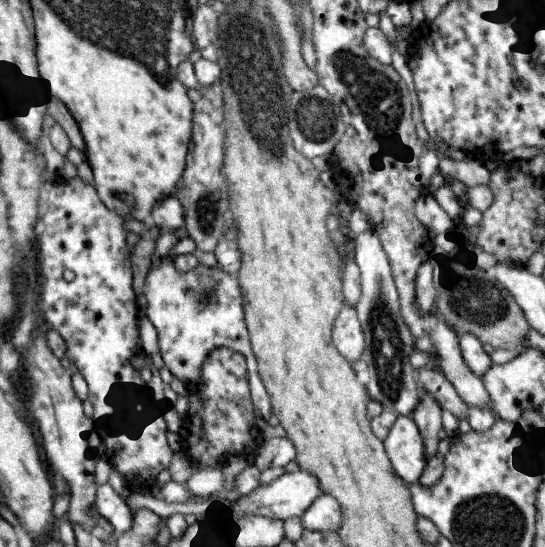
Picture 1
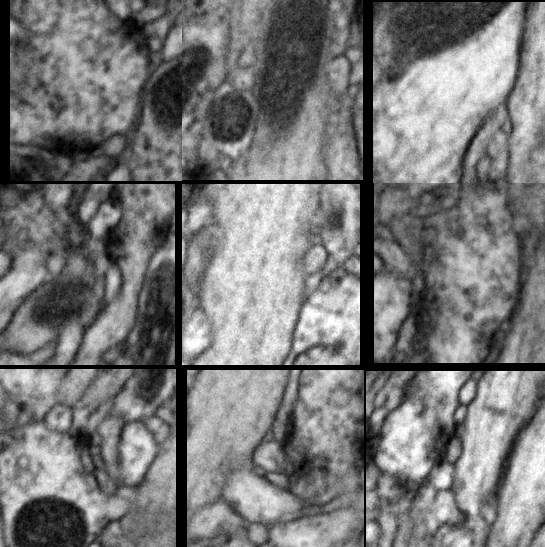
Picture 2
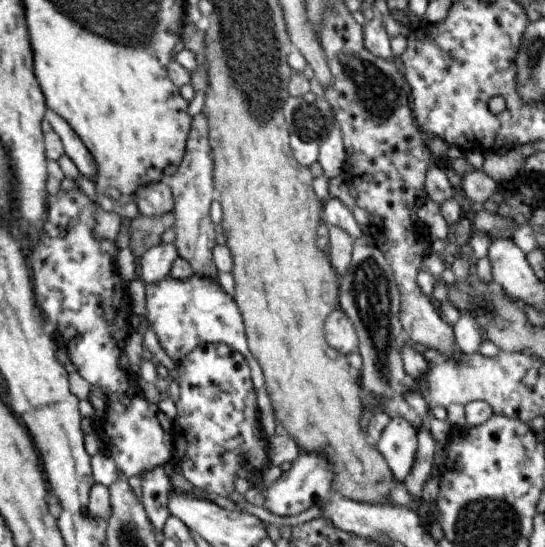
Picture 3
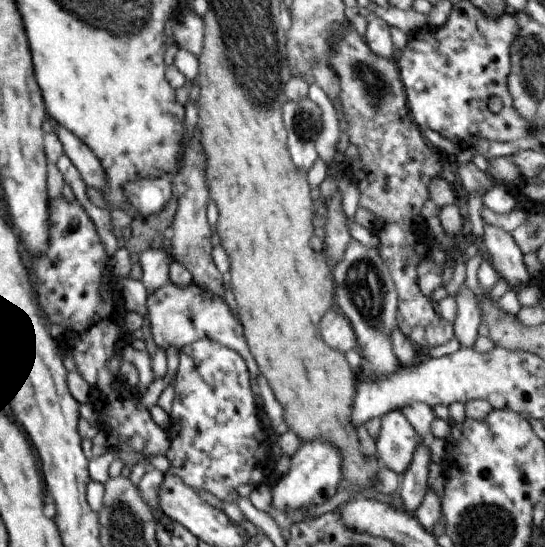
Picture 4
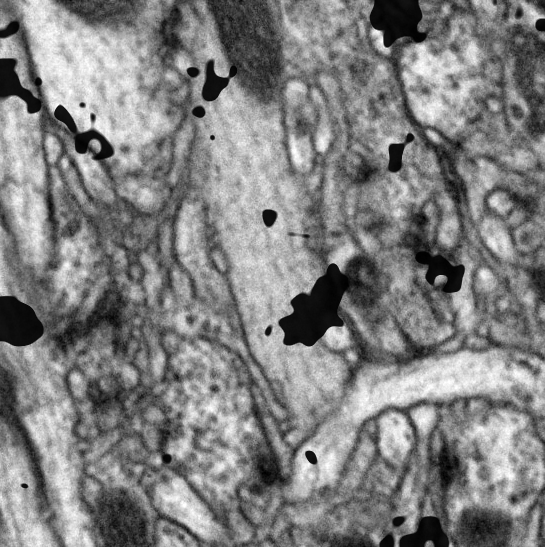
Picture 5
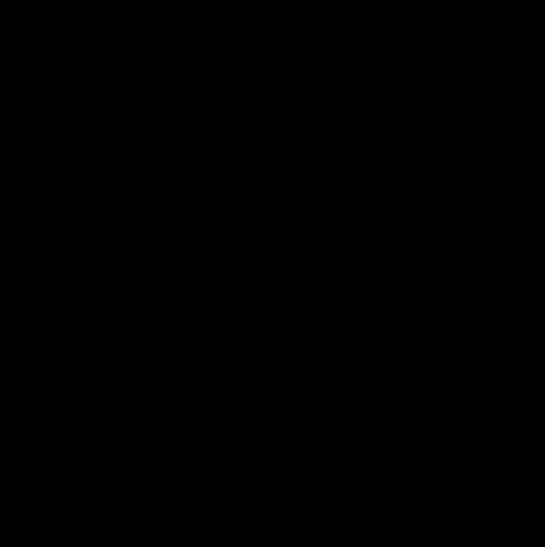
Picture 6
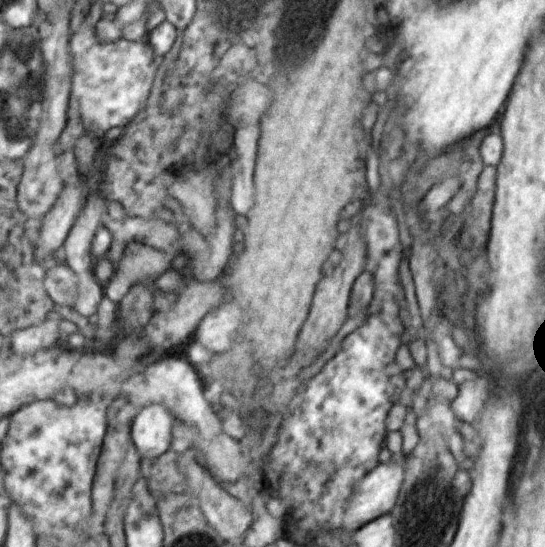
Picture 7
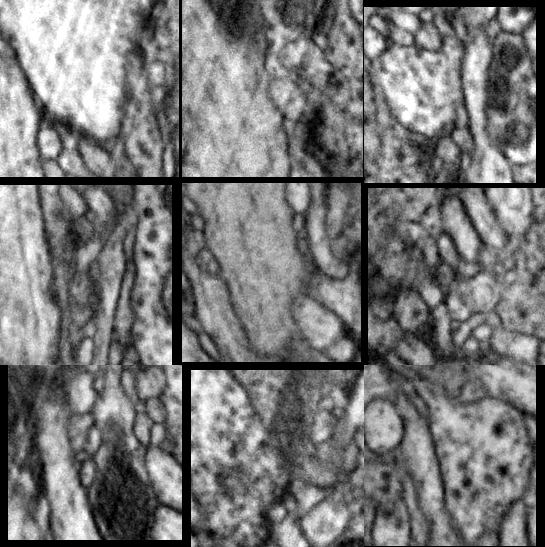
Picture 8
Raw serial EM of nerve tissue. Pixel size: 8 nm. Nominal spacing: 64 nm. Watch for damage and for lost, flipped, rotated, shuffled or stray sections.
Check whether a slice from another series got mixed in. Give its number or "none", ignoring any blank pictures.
none

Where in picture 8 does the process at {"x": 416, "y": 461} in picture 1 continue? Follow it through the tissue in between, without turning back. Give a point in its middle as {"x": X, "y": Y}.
{"x": 381, "y": 423}

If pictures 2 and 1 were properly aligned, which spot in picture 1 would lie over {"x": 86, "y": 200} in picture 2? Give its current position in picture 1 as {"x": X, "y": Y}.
{"x": 451, "y": 199}

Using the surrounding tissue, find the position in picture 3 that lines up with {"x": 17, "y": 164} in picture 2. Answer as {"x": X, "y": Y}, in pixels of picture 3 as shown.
{"x": 537, "y": 166}

